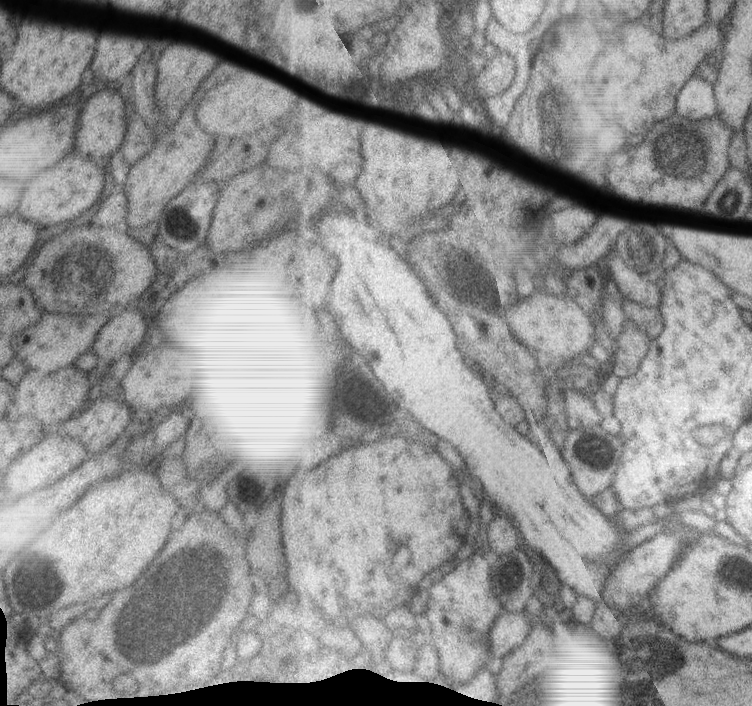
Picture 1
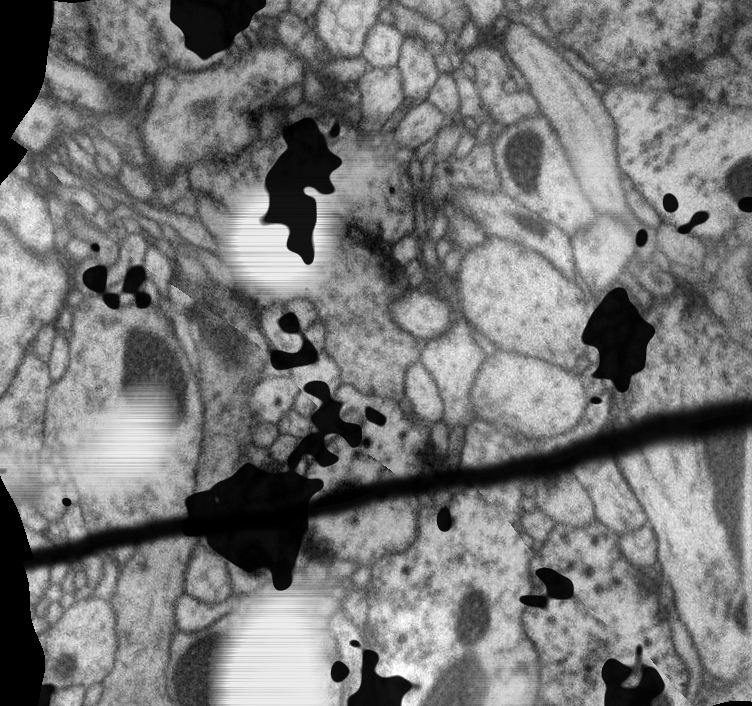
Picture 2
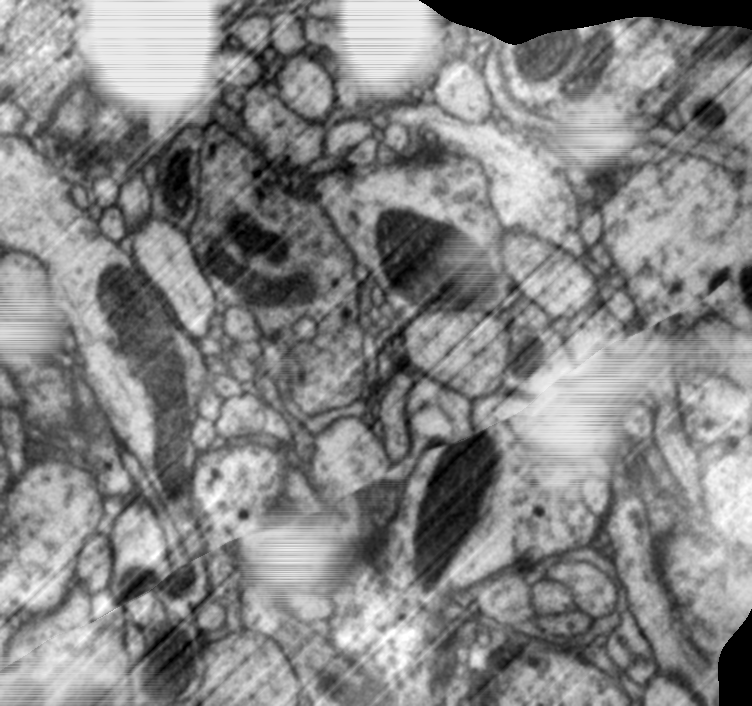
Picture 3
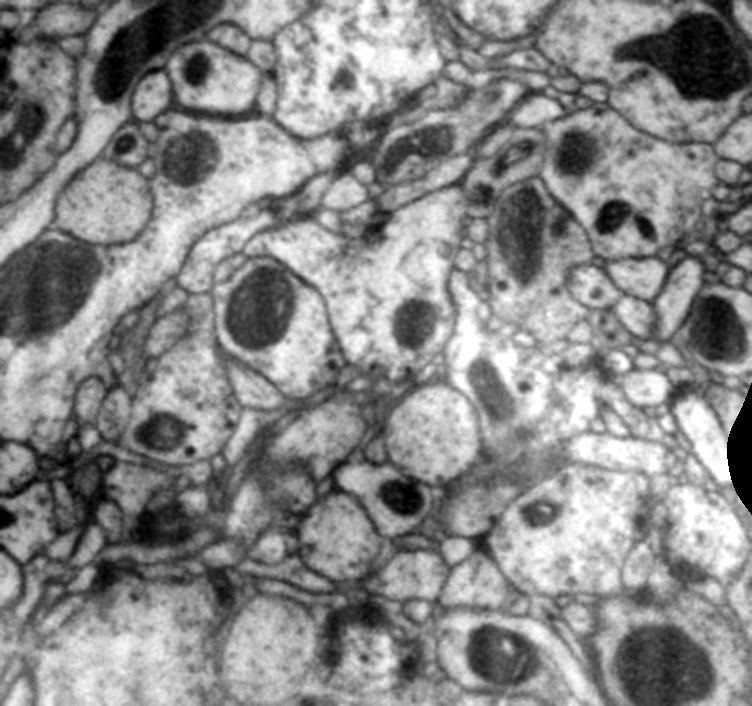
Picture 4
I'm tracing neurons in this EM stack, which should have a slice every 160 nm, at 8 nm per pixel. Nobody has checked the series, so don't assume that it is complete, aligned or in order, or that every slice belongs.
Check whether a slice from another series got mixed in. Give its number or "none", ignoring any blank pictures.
1

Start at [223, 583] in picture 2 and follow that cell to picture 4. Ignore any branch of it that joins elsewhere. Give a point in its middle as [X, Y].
[150, 98]

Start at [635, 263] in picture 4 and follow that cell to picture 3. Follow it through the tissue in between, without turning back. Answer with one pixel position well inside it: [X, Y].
[305, 88]

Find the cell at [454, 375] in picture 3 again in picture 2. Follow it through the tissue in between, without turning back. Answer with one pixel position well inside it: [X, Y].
[520, 301]

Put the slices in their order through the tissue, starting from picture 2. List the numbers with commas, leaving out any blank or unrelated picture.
2, 3, 4

